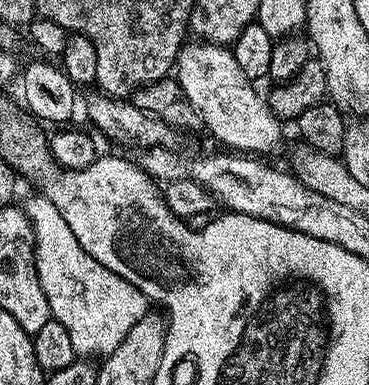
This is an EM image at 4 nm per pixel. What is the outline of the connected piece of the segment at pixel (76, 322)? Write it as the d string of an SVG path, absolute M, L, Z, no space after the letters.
M34 194L25 203L25 211L35 235L35 269L49 302L51 319L61 322L69 330L76 357L106 358L137 326L137 322L149 311L147 296L141 294L132 283L120 275L113 274L97 258L81 250L81 242L69 230L65 218L57 211L57 206L42 194Z

